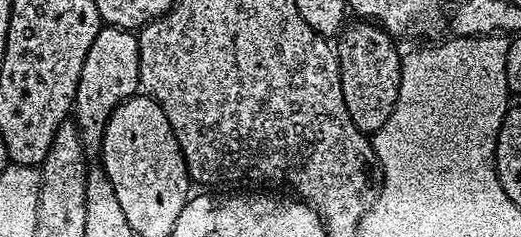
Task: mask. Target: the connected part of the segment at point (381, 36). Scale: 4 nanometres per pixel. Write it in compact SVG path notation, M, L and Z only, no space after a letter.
M356 22L343 30L336 43L341 89L353 124L362 134L373 135L388 121L398 103L399 87L402 84L402 53L395 45L395 38L378 24Z

